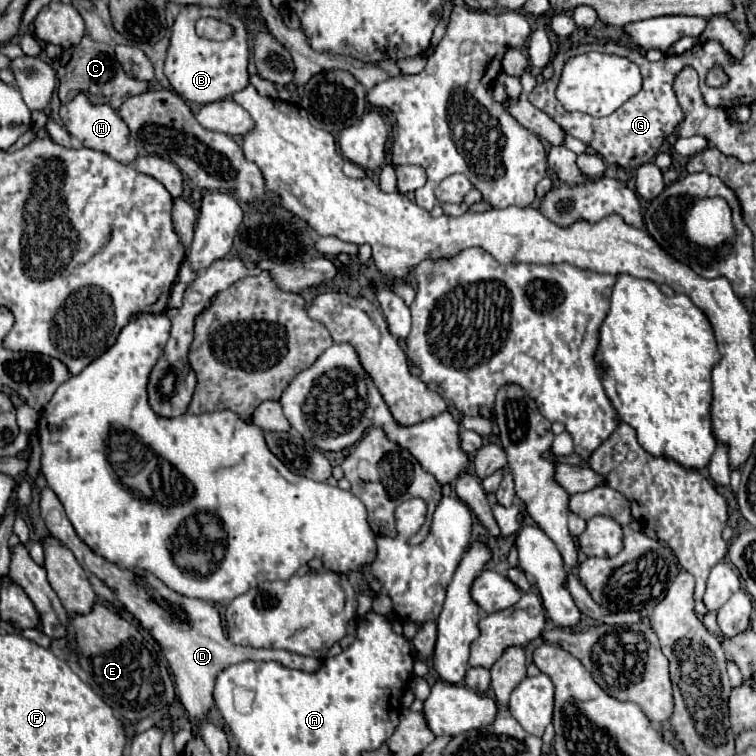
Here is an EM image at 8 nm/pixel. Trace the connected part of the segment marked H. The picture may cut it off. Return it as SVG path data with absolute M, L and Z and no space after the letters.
M78 93L70 103L60 107L60 117L62 117L62 123L68 129L68 133L78 137L84 147L108 153L112 159L116 159L120 163L132 163L138 157L136 143L134 143L126 123L118 115L118 111L112 109L110 105L106 105L106 103L96 105L86 97L86 93Z

